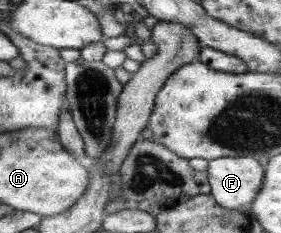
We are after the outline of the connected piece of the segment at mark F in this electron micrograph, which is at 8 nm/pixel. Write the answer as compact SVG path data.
M253 157L213 159L207 170L210 194L225 208L249 214L264 186L265 170Z

